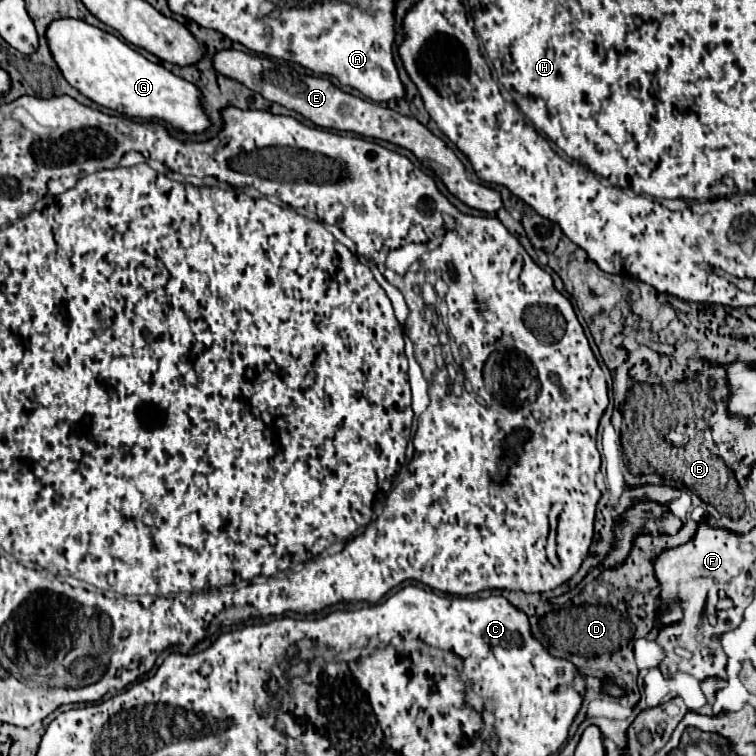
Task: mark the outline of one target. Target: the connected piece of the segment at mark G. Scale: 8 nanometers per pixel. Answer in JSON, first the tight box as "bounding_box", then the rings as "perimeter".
{"bounding_box":[47,19,211,135],"perimeter":[[[57,19],[49,25],[47,39],[63,77],[97,105],[127,117],[163,119],[173,129],[189,135],[209,129],[211,121],[203,109],[201,89],[173,75],[163,65],[145,59],[119,37],[81,19]]]}

